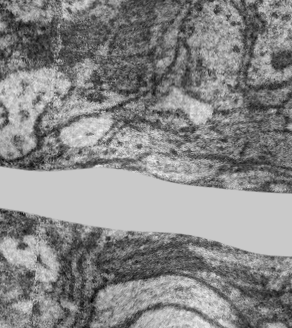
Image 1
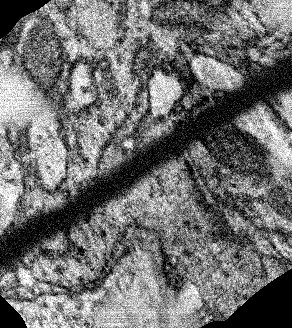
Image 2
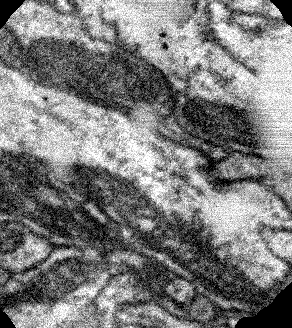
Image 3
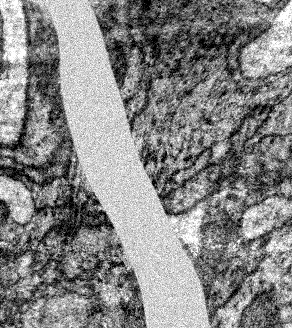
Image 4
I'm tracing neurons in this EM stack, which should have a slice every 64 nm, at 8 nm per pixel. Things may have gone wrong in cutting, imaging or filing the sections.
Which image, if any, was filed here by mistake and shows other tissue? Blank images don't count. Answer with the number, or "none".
3

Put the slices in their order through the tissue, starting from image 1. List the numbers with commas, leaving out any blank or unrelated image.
1, 2, 4

